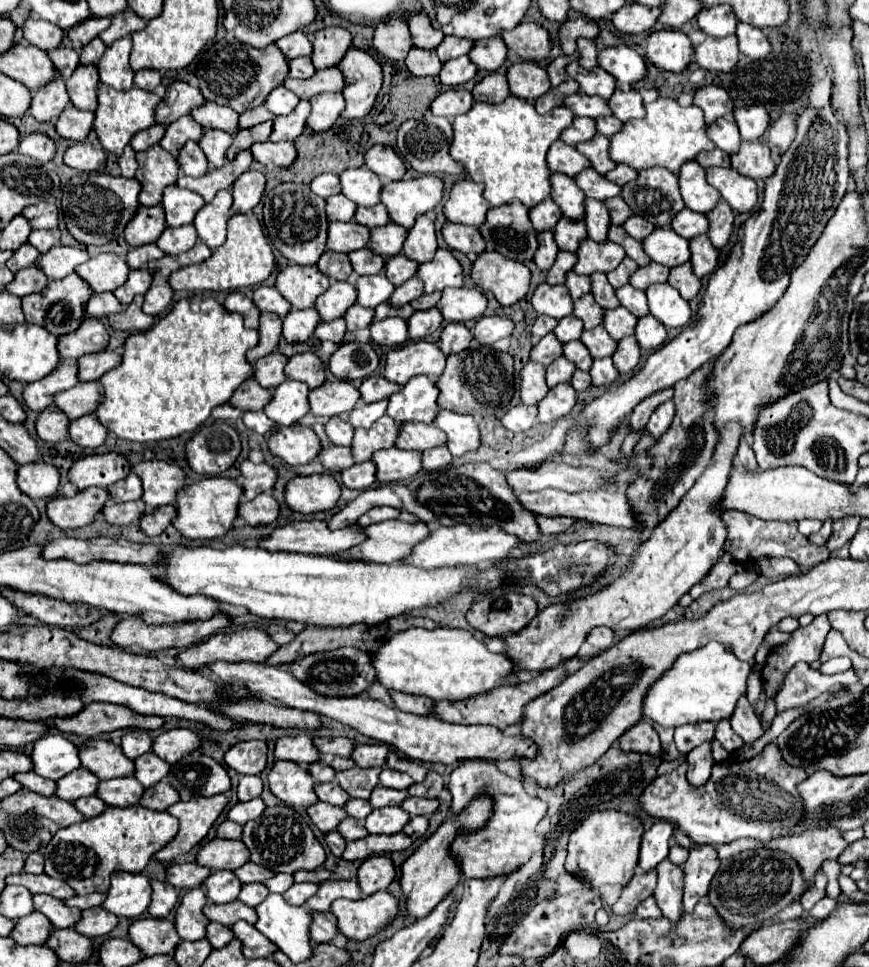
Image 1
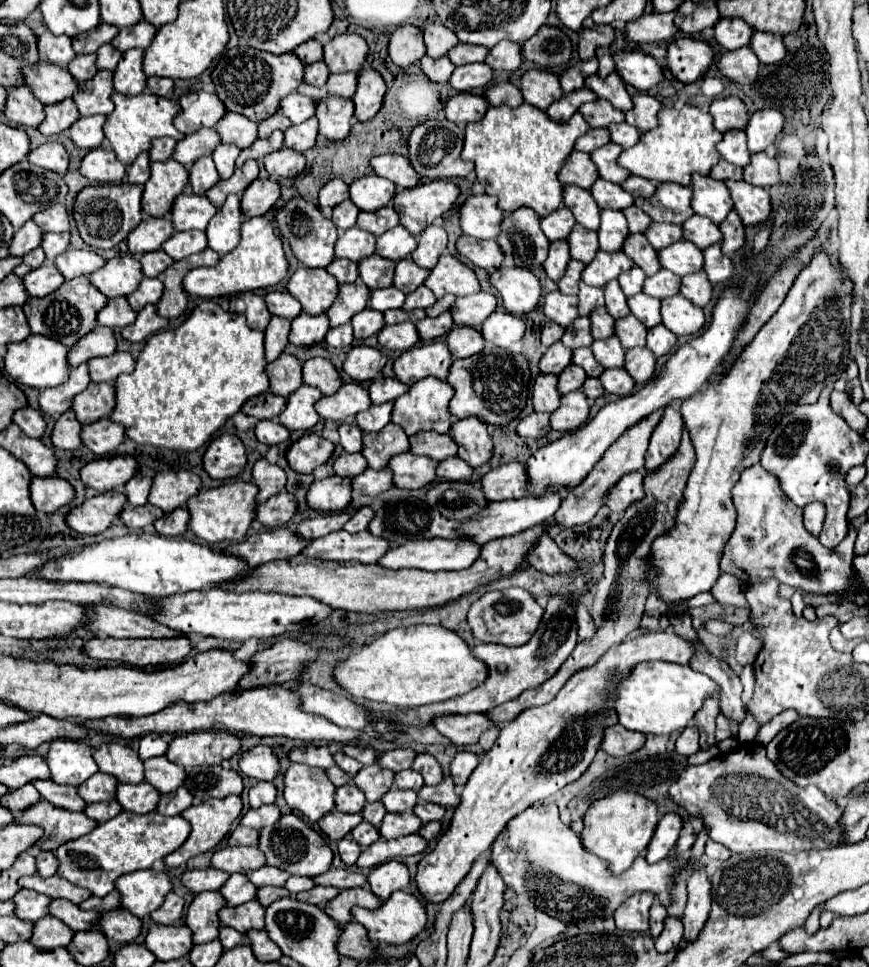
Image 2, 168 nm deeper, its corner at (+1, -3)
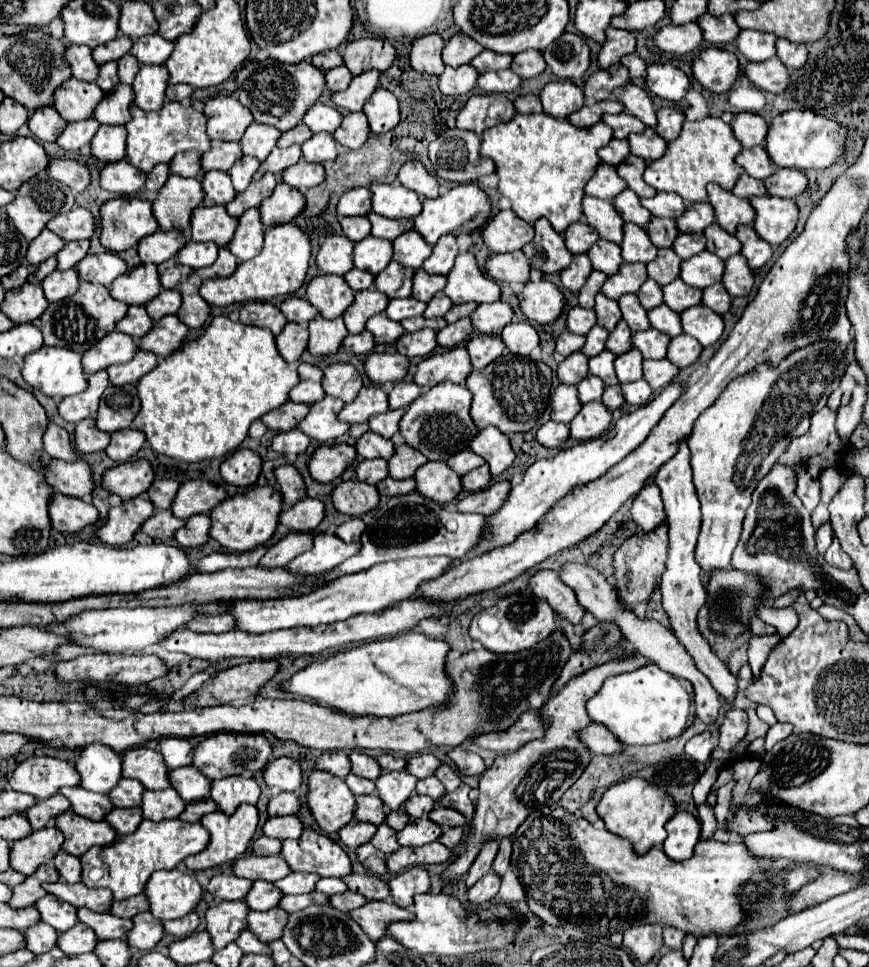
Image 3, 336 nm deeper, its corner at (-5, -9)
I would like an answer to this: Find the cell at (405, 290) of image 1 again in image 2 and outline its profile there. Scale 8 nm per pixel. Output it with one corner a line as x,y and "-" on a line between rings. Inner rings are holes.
419,286
413,294
407,294
403,310
415,310
415,308
429,308
435,304
435,296
427,286

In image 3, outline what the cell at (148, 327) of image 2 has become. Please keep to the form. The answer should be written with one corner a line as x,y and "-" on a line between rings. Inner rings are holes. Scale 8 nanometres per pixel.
163,316
163,320
155,322
147,336
141,336
137,346
141,350
153,352
159,358
165,358
173,350
177,350
187,334
187,326
177,316

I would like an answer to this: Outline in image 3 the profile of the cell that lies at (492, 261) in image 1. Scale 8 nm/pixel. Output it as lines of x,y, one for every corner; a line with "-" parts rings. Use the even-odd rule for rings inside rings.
547,280
527,282
523,286
523,292
517,294
517,298
519,298
521,312
529,320
539,324
553,322
561,314
561,308
565,306
563,292

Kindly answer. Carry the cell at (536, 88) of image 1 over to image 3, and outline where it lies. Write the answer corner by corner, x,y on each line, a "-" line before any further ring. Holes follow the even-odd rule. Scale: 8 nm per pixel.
559,80
559,82
549,82
541,94
543,102
543,112
551,114
555,118
565,118
571,112
577,112
585,102
583,102
583,90
575,86
571,80

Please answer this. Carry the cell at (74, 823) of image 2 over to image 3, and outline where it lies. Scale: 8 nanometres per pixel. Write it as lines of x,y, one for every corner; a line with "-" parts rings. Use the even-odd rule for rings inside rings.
71,810
55,816
55,826
63,832
65,842
63,850
75,856
81,856
91,846
107,846
115,840
115,830
105,822
91,822
83,816
73,814

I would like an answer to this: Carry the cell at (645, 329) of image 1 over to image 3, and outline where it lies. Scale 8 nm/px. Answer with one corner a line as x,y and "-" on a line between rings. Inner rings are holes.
679,334
679,336
671,338
671,344
667,346
667,360
671,360
679,368
685,368
699,358
701,350
703,350
703,346
695,338
691,338
687,334

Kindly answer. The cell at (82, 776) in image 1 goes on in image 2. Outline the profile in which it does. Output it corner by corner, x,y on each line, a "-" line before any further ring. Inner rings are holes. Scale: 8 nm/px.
97,772
87,782
83,782
83,786
79,786
79,790
81,790
81,798
85,798
89,804
91,802
113,802
117,786
119,786
119,782
115,776

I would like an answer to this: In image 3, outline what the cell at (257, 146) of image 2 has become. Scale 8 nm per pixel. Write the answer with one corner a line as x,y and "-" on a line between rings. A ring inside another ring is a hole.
293,144
293,146
289,146
289,148
283,148
283,150
281,150
281,148
275,148
275,150
271,152
271,156
267,156
267,160
261,162
259,170
255,172
255,178
259,178
259,176
265,174
265,172
279,174
281,170
297,164
299,160
301,160
301,148
299,148
297,144

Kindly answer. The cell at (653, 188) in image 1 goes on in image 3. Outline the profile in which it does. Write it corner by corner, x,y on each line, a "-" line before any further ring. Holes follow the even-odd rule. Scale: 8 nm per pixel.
709,202
691,204
687,206
687,212
683,212
683,216
679,216
679,220
675,222
677,222
679,232
703,232
703,228
715,222
713,208

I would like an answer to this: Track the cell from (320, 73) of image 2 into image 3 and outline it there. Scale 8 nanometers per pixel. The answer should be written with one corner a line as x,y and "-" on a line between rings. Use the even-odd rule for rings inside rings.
339,66
339,68
331,68
325,72
325,84
327,84
327,90
331,92
339,92
339,90
345,90
351,82
351,72
345,68
345,66

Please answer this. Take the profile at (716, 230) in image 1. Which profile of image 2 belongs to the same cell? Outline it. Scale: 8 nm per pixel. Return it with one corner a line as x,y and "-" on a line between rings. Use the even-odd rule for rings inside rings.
735,210
729,212
729,216
725,218
725,222
719,224
719,228
723,232
723,254
735,254
745,246
745,228

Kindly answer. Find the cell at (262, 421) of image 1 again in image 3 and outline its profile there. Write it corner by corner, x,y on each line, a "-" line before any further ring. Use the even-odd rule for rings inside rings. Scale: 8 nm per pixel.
293,428
293,430
289,430
289,432
279,432
279,434
275,434
275,438
273,438
273,442
271,442
271,448
275,450
275,452
293,452
293,454
301,454
301,452
305,452
307,450
307,446
309,446
309,438
301,432
301,430
297,430
297,428

